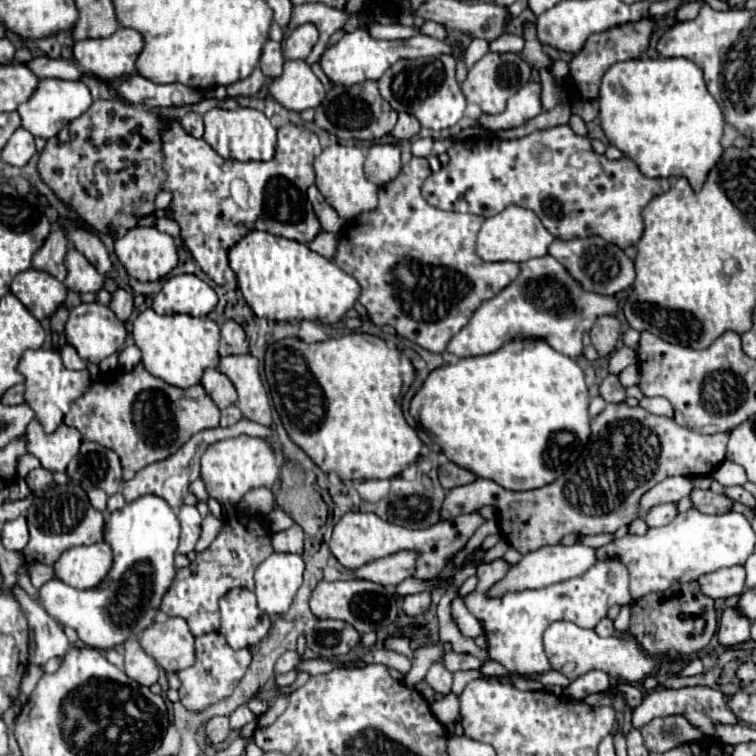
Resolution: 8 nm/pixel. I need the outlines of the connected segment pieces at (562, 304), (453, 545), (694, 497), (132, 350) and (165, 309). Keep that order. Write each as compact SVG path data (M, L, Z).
M546 254L542 258L532 258L520 264L520 276L510 286L494 298L484 300L484 304L472 314L470 322L450 340L448 352L458 358L480 356L500 350L510 340L540 338L560 354L578 358L582 354L582 334L592 328L598 316L614 314L618 302L630 292L632 288L616 296L596 296L592 292L584 292L566 268L552 256Z
M348 512L340 518L340 522L334 526L332 540L330 540L330 552L334 558L348 570L356 570L364 566L366 562L402 552L412 550L418 554L416 558L416 572L414 578L418 580L436 580L436 576L450 564L454 554L464 548L464 544L470 540L470 536L476 532L478 526L484 524L484 518L480 514L462 514L456 520L444 520L424 530L410 530L404 526L390 524L382 518L378 518L372 512Z
M698 488L690 492L690 500L692 506L702 514L726 514L732 510L734 504L726 494L718 494L712 490L698 490Z
M128 346L128 348L122 348L120 350L120 356L118 356L118 364L130 372L136 364L140 362L140 350L136 346Z
M194 274L172 276L154 296L156 314L190 314L206 316L218 304L216 292Z

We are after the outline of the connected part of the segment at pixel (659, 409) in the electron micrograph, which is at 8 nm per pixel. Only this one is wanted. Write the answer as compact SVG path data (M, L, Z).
M642 398L640 406L654 416L672 416L672 406L666 398Z

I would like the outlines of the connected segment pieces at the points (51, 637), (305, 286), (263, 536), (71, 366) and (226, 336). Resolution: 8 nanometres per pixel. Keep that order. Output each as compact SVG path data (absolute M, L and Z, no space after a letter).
M18 584L12 586L12 594L24 608L30 624L32 646L28 660L34 664L46 664L54 656L64 656L70 648L70 642L62 632L60 624L42 606L38 606Z
M248 232L230 248L228 262L236 272L244 300L256 316L268 320L314 320L334 324L354 306L360 294L358 282L332 260L312 252L306 244L270 232Z
M242 512L228 516L226 520L222 520L222 530L216 536L216 540L204 552L196 554L194 562L190 562L186 568L176 572L170 590L162 598L160 610L166 616L184 618L188 622L192 636L216 632L220 628L218 600L238 586L246 586L248 590L254 590L254 570L272 552L274 552L272 530L268 528L266 520L252 518Z
M64 346L60 354L62 354L62 362L68 370L84 370L86 368L86 362L80 360L80 356L76 354L76 350L72 346Z
M228 320L222 324L222 338L220 338L220 356L230 354L246 354L248 352L248 340L240 324Z

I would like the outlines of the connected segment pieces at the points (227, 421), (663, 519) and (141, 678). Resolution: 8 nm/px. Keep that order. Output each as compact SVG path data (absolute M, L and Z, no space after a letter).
M228 406L222 410L222 418L220 418L220 426L222 428L228 428L228 426L234 426L238 420L242 418L242 412L236 408L236 406Z
M660 504L654 506L652 510L646 512L644 522L652 528L652 526L664 526L668 522L672 522L672 518L676 516L676 506L674 504Z
M128 638L124 642L126 648L126 662L124 662L124 672L128 678L136 680L142 686L152 686L158 680L158 666L156 662L144 654L136 638Z

